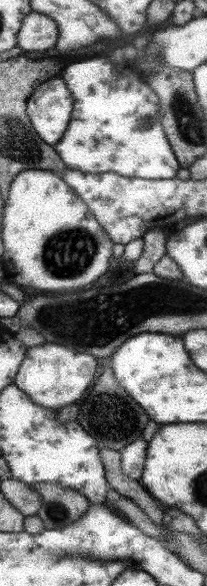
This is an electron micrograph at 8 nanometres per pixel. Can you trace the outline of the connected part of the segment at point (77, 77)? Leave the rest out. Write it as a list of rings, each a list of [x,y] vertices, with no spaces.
[[[91,58],[73,62],[64,68],[62,79],[73,96],[73,114],[62,139],[55,150],[71,170],[91,174],[114,172],[125,178],[163,180],[177,177],[179,161],[161,124],[161,107],[156,92],[149,86],[147,76],[139,68],[117,66],[107,58]]]

